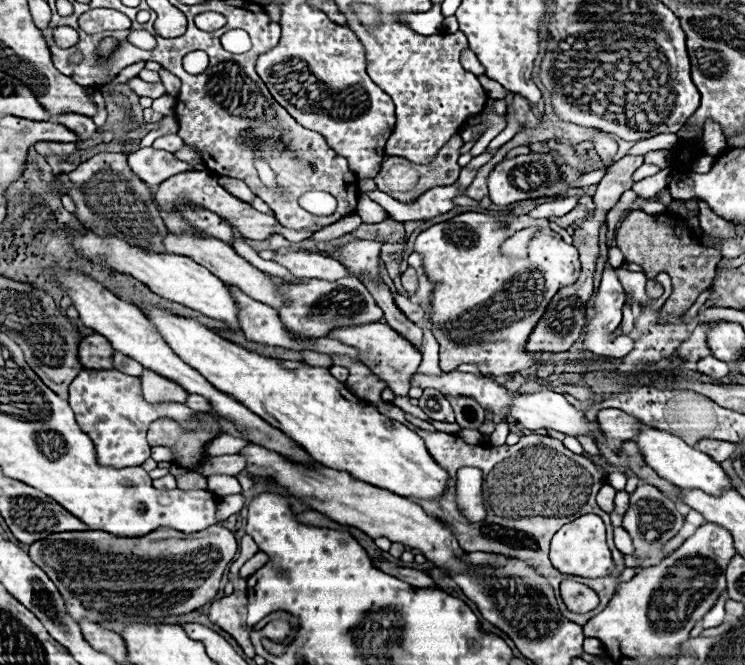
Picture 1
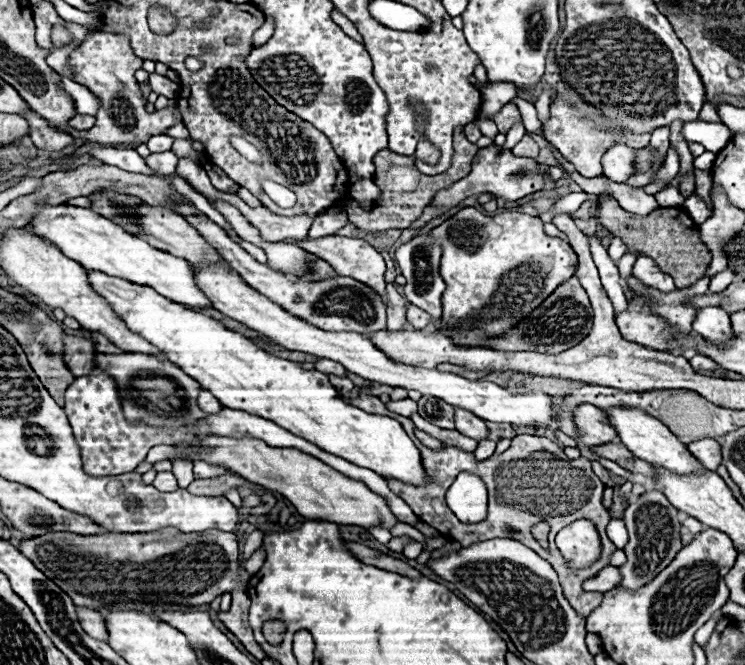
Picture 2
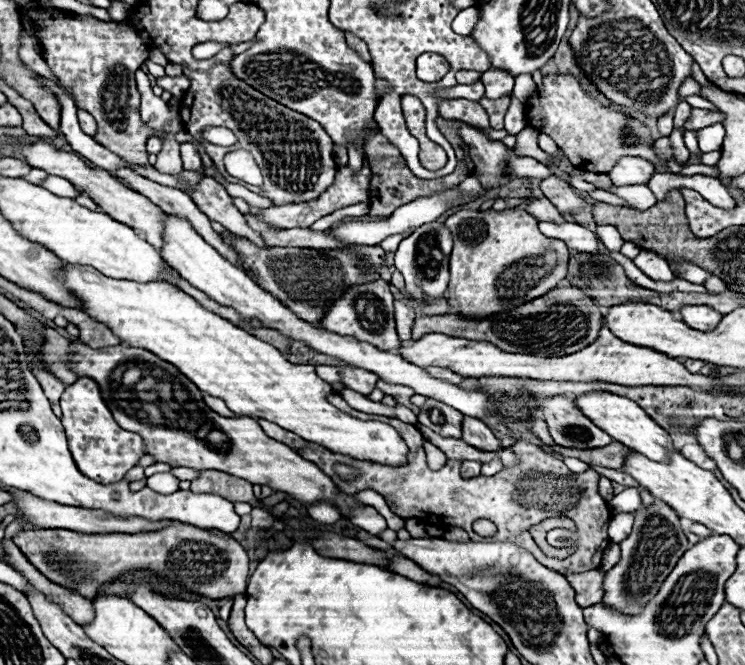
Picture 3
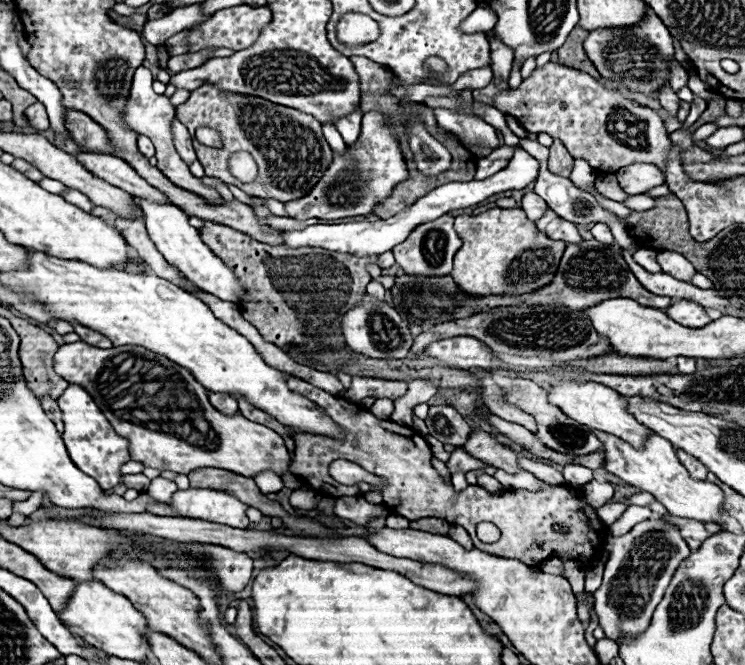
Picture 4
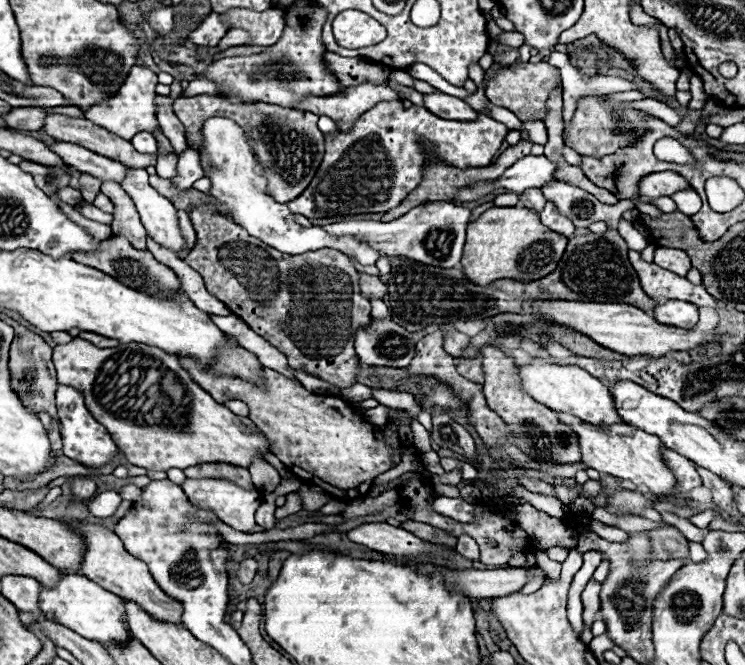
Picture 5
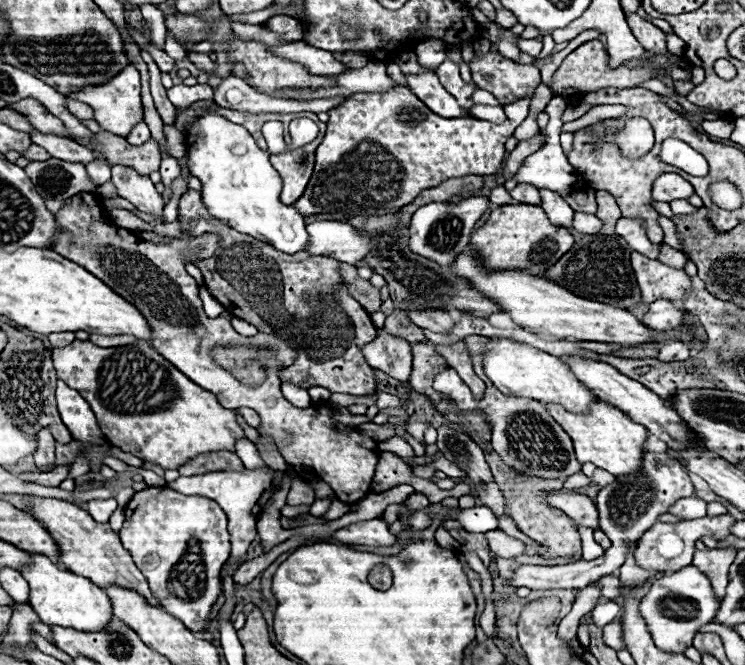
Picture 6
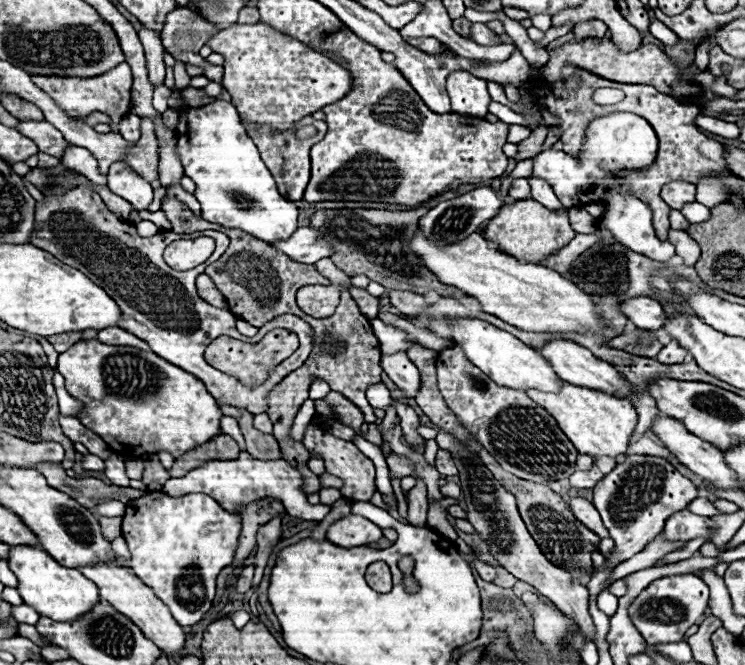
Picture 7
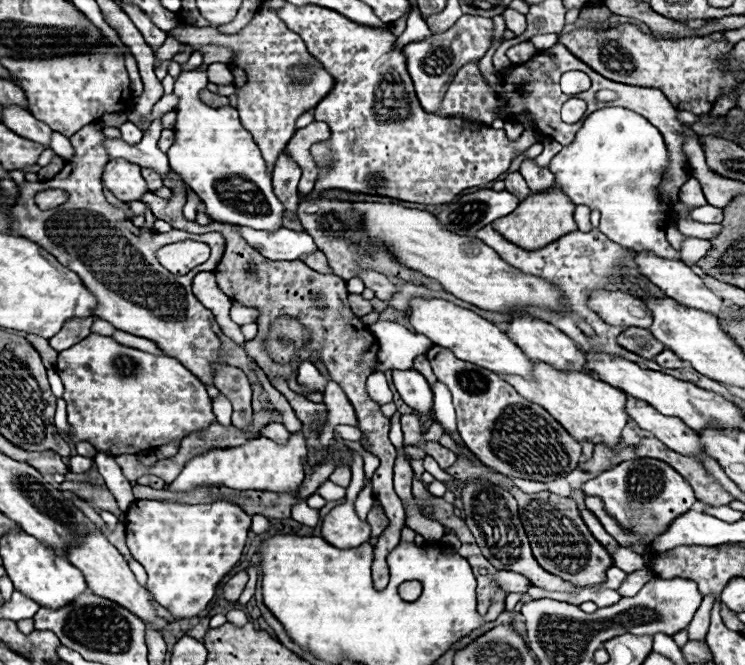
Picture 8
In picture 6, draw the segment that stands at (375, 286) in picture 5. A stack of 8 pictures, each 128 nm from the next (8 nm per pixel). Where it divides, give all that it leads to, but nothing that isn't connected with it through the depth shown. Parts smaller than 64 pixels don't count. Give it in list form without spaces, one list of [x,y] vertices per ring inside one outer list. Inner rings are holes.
[[[340,264],[340,276],[344,278],[344,286],[348,286],[348,292],[352,294],[352,298],[356,298],[364,310],[368,310],[368,314],[374,314],[376,310],[380,310],[380,290],[376,290],[374,286],[370,286],[370,282],[358,278],[356,268],[350,264]]]

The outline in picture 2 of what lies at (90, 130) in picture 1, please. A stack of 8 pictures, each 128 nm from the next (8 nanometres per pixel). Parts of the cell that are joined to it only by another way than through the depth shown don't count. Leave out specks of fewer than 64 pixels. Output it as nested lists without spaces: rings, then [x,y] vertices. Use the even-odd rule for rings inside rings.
[[[76,114],[70,122],[68,122],[72,128],[76,130],[90,130],[94,126],[94,116],[88,116],[88,114]]]

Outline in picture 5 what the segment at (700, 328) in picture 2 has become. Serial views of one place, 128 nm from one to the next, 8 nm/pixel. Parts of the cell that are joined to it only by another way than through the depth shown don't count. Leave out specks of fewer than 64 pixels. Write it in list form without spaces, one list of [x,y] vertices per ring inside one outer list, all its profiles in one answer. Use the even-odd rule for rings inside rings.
[[[666,300],[654,308],[654,318],[664,326],[694,328],[698,322],[698,308],[682,300]]]

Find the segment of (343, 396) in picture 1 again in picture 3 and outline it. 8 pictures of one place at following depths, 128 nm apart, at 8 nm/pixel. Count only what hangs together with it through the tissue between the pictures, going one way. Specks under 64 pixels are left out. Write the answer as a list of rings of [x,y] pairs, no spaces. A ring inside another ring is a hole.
[[[62,264],[56,270],[56,278],[80,300],[80,310],[88,314],[92,320],[108,326],[120,342],[144,348],[158,358],[174,364],[184,376],[188,376],[202,392],[222,398],[226,406],[238,416],[254,416],[254,418],[268,418],[284,430],[292,430],[300,434],[300,438],[308,442],[316,442],[332,452],[346,454],[352,458],[372,460],[378,464],[388,466],[402,466],[406,462],[408,446],[398,436],[398,432],[384,422],[364,422],[356,420],[326,402],[326,394],[332,392],[330,384],[316,376],[314,366],[310,364],[292,364],[288,362],[272,344],[266,344],[248,332],[236,328],[228,320],[216,316],[214,312],[200,306],[192,296],[184,294],[180,288],[166,284],[166,282],[134,282],[134,280],[116,280],[100,274],[92,266],[82,264]]]

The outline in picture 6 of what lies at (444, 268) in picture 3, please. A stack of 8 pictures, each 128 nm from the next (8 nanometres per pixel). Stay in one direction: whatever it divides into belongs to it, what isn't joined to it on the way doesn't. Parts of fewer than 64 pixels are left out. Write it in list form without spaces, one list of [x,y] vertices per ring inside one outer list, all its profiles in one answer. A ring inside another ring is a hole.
[[[470,196],[462,202],[434,202],[426,204],[420,210],[414,212],[410,220],[410,250],[414,254],[420,254],[424,258],[430,258],[438,262],[440,266],[448,266],[454,262],[454,258],[464,252],[466,244],[470,242],[470,232],[474,224],[482,218],[482,214],[488,208],[486,196]],[[320,220],[306,224],[306,232],[310,240],[304,250],[310,254],[324,254],[348,264],[356,264],[364,254],[368,254],[368,236],[348,224]]]

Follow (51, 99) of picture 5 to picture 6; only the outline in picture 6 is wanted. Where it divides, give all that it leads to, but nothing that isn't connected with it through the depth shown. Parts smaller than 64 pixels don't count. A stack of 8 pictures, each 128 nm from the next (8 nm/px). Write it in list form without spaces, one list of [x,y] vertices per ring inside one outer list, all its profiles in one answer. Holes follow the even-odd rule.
[[[66,100],[66,106],[68,106],[68,110],[70,110],[76,118],[80,118],[80,120],[94,120],[94,110],[92,110],[88,104],[76,102],[76,100]]]

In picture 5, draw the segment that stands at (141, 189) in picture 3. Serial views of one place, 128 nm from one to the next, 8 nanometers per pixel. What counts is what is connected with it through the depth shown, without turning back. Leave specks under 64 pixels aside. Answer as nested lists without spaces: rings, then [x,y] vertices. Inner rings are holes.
[[[54,142],[54,144],[50,144],[50,150],[56,150],[56,154],[60,154],[60,158],[64,158],[64,162],[68,162],[68,166],[72,166],[80,172],[88,172],[88,174],[100,178],[102,182],[106,182],[106,180],[122,182],[126,176],[124,164],[110,160],[106,156],[100,156],[92,150],[86,150],[78,144]]]

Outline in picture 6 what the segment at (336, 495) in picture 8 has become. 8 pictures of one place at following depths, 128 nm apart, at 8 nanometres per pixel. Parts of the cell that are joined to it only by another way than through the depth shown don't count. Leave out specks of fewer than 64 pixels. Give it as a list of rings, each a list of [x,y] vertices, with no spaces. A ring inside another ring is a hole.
[[[328,496],[328,498],[314,500],[314,504],[310,506],[310,514],[312,514],[312,516],[322,516],[322,514],[328,510],[328,506],[332,504],[332,500],[334,500],[334,496]]]

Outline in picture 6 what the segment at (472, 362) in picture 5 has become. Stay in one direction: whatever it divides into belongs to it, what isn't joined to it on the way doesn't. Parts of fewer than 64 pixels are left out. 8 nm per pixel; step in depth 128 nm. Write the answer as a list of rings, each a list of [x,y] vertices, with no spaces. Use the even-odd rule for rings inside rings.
[[[432,344],[432,346],[436,348],[436,352],[440,352],[448,360],[450,368],[456,368],[456,372],[470,386],[470,390],[474,392],[474,396],[480,398],[484,394],[484,382],[474,374],[470,356],[462,348],[462,344]]]

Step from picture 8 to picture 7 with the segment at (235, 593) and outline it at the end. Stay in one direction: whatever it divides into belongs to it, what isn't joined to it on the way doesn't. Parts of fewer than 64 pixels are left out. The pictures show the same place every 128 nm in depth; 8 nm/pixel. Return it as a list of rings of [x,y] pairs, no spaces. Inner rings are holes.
[[[246,566],[246,568],[242,570],[242,574],[238,576],[238,580],[236,580],[234,588],[236,588],[240,594],[244,594],[246,590],[250,590],[250,584],[252,584],[252,576],[254,576],[254,566]]]

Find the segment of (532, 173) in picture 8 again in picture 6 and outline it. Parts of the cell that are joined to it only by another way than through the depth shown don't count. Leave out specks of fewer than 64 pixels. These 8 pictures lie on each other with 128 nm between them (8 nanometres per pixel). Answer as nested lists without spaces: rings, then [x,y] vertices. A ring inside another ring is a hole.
[[[540,190],[540,196],[542,196],[542,208],[544,208],[548,220],[552,224],[570,228],[574,210],[564,202],[564,198],[552,190]]]

